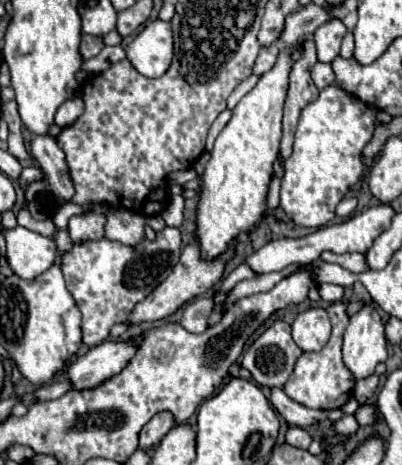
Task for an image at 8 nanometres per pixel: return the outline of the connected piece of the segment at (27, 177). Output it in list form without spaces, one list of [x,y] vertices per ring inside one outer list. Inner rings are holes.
[[[26,167],[26,169],[22,169],[22,173],[20,173],[20,177],[18,177],[18,185],[25,190],[25,188],[30,185],[30,183],[34,183],[34,181],[42,181],[44,179],[44,173],[42,173],[42,169],[36,169],[36,167]]]

